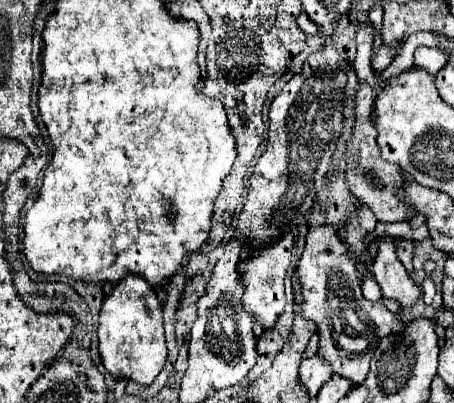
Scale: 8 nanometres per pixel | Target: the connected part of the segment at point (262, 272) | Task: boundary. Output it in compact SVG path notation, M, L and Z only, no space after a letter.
M287 234L287 238L281 238L271 250L263 250L263 254L251 254L247 262L241 264L243 268L243 284L245 284L245 294L243 294L243 306L247 306L247 312L255 316L263 324L263 328L271 328L277 316L285 308L285 290L283 290L283 280L287 276L287 270L291 268L291 254L293 254L293 234Z

